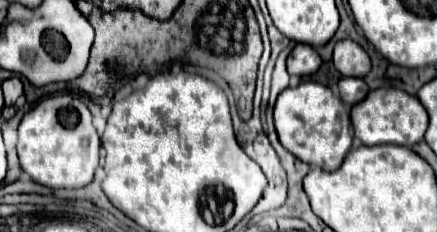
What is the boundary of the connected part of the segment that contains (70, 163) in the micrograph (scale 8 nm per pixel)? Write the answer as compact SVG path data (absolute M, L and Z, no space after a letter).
M58 94L24 114L18 126L18 158L22 170L42 186L82 188L90 184L100 162L100 136L86 104L72 94Z

